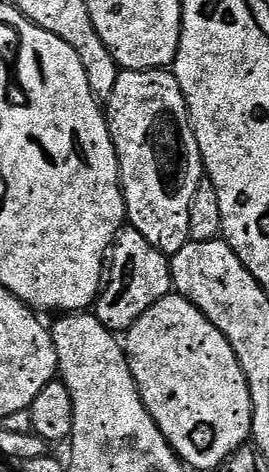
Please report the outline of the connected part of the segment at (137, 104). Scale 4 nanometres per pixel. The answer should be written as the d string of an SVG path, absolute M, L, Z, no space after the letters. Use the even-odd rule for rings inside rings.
M167 69L120 70L112 95L105 100L105 114L119 162L119 185L127 206L126 222L162 255L170 257L177 254L190 240L189 207L199 182L205 177L201 149L197 149L197 137L191 128L191 114L187 112L181 85Z

